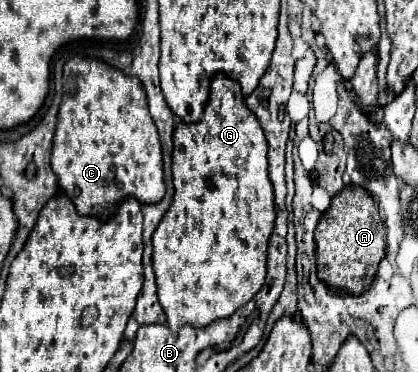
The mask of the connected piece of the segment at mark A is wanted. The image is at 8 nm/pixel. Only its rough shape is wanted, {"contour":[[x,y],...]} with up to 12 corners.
{"contour":[[355,184],[315,230],[317,276],[363,294],[385,256],[385,226]]}

